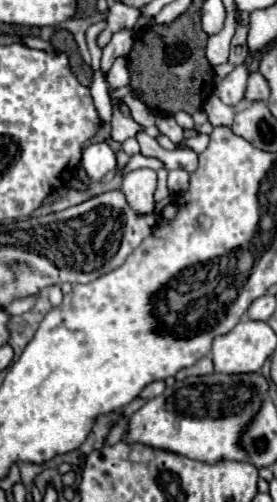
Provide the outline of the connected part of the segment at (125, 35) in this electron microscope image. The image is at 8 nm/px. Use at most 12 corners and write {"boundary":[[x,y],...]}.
{"boundary":[[134,32],[112,34],[102,48],[102,72],[108,74],[112,62],[128,56]]}

